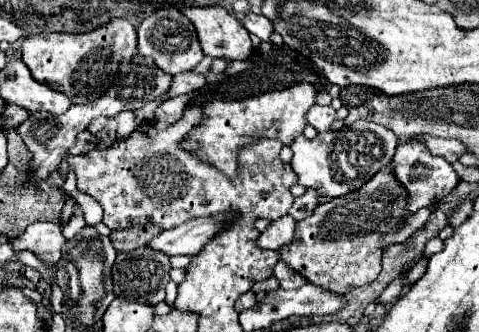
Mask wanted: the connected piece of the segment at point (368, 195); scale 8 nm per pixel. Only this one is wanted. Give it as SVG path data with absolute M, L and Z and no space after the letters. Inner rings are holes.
M384 166L370 182L366 182L366 186L362 186L362 190L316 206L312 216L296 224L294 240L290 246L282 246L278 254L286 266L304 276L310 284L342 294L350 288L370 284L380 272L384 248L404 242L414 232L418 232L430 218L430 210L418 210L418 214L408 216L408 222L402 222L404 216L406 190L394 182L390 166ZM398 222L402 222L400 230L396 230Z

